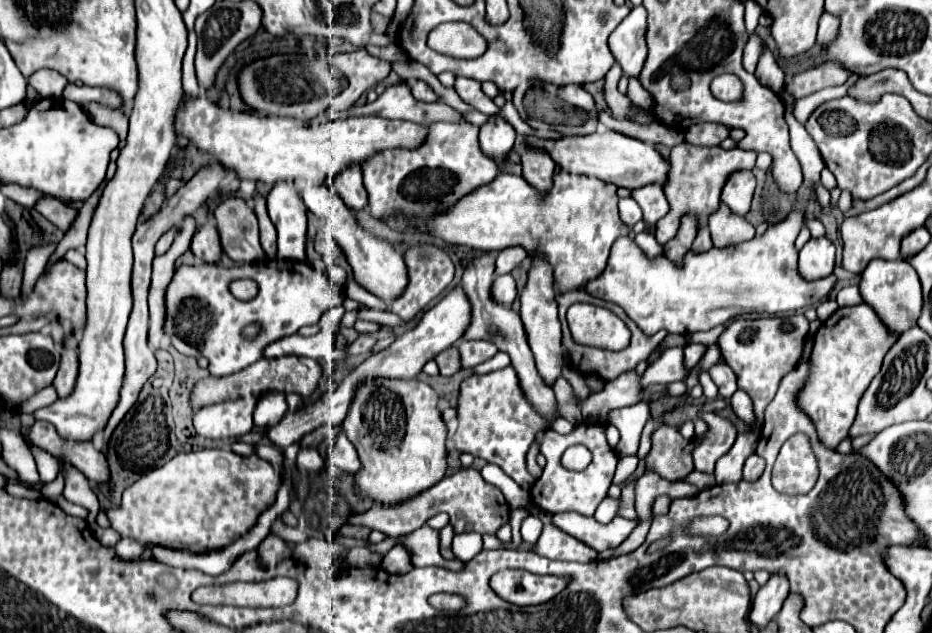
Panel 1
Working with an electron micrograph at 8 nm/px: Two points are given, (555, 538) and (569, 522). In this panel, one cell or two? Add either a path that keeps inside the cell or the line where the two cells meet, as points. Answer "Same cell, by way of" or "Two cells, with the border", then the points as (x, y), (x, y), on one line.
Two cells, with the border (552, 516), (552, 522), (555, 524), (555, 527), (565, 531), (565, 533), (575, 537), (575, 539), (580, 539), (589, 547), (592, 547), (598, 554)

